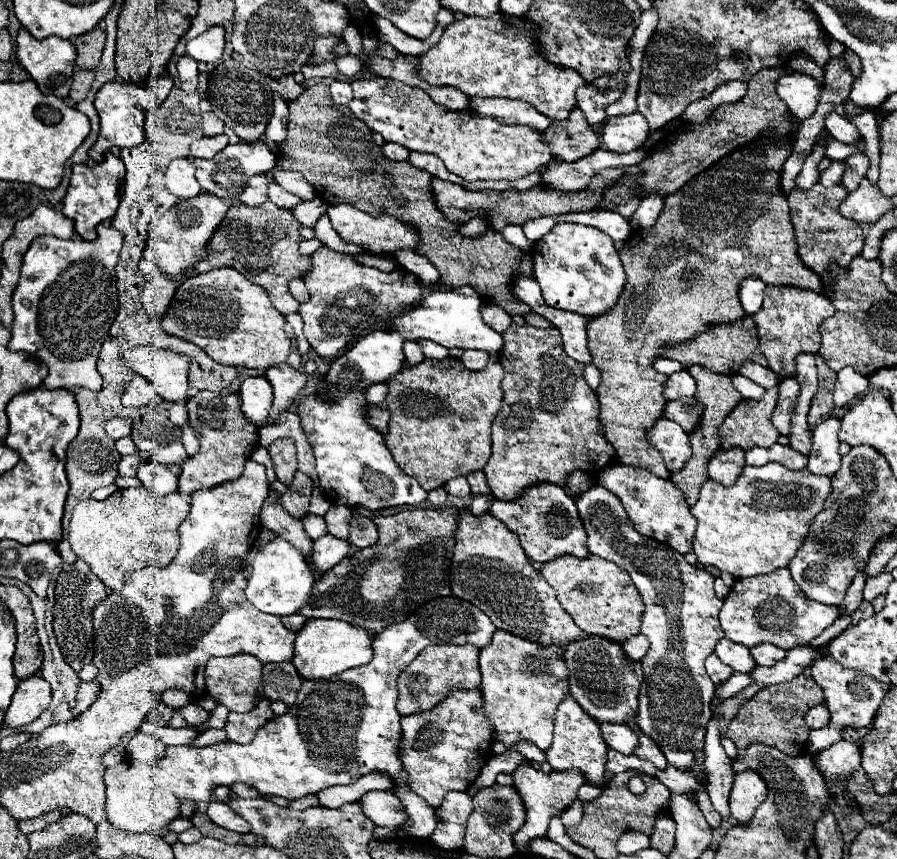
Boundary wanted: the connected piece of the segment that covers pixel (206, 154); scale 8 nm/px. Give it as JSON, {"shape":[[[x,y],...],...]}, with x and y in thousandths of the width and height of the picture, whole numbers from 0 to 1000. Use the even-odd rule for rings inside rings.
{"shape":[[[240,157],[240,159],[224,159],[222,164],[217,164],[211,173],[211,183],[226,183],[226,185],[235,185],[240,178],[244,178],[246,173],[253,171],[253,157]]]}

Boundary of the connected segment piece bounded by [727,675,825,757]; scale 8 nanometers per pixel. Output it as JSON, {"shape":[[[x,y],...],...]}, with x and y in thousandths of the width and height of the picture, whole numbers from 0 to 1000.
{"shape":[[[891,786],[889,790],[871,797],[871,800],[851,800],[846,807],[842,807],[837,814],[833,814],[822,835],[813,842],[810,846],[810,858],[822,867],[824,879],[831,879],[831,872],[839,865],[853,865],[860,867],[877,879],[893,879],[897,877],[900,870],[900,858],[902,858],[902,846],[893,837],[886,837],[886,830],[897,832],[906,821],[918,818],[918,804],[915,800],[906,793],[900,790],[897,786]]]}

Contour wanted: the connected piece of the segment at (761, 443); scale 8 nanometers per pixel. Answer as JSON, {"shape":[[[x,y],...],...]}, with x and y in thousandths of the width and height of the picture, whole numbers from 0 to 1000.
{"shape":[[[866,451],[855,453],[848,467],[828,464],[824,471],[810,483],[806,495],[802,497],[804,520],[826,520],[828,525],[844,520],[857,520],[866,516],[866,499],[860,495],[860,481],[866,467]]]}

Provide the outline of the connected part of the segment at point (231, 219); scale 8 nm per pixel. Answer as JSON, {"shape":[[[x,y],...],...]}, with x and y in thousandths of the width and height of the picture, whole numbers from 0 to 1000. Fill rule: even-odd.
{"shape":[[[302,234],[293,236],[291,241],[260,239],[255,241],[240,274],[233,278],[231,297],[222,302],[215,313],[220,318],[231,318],[244,311],[260,311],[278,327],[291,332],[315,367],[331,364],[333,353],[324,346],[320,332],[327,322],[336,322],[344,313],[344,299],[331,297],[331,285],[336,281],[336,274],[331,274],[331,264],[333,257],[324,250],[324,246],[307,241]]]}

